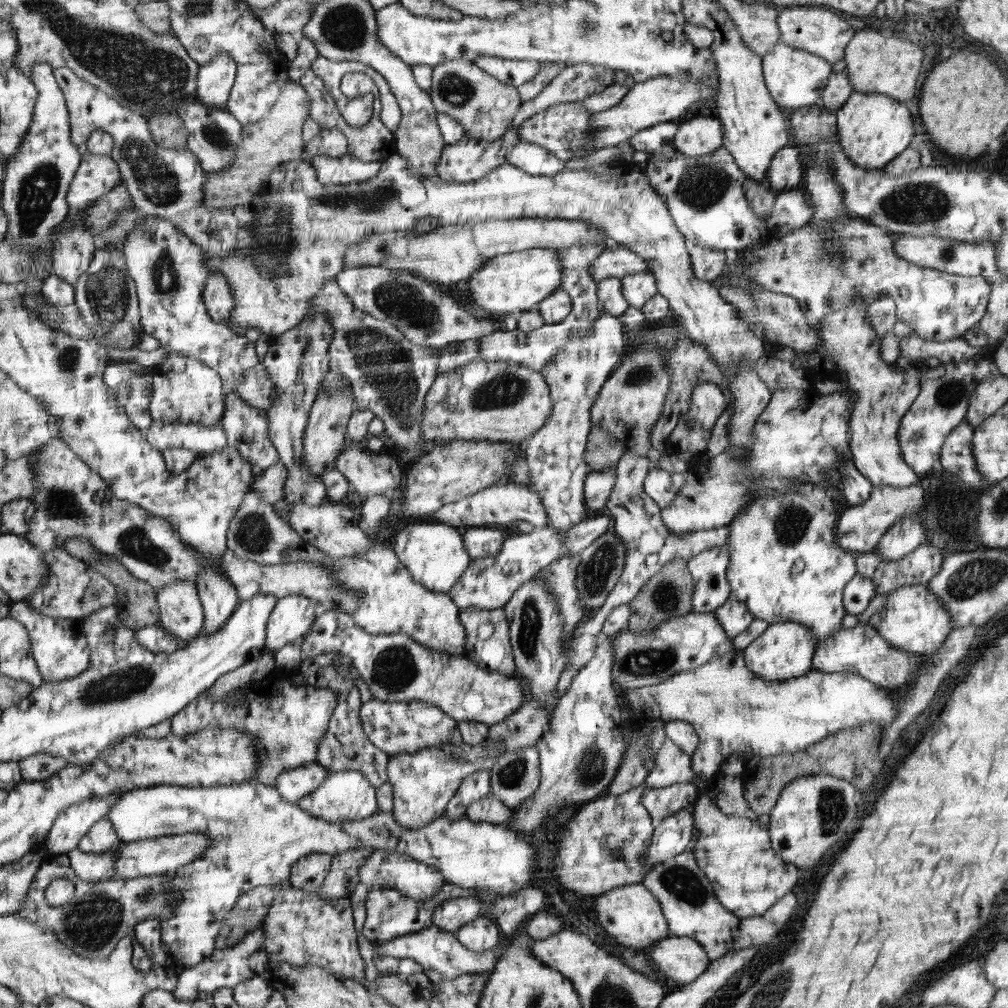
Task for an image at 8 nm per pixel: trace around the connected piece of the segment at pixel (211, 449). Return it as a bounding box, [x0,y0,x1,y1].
[144,419,227,456]

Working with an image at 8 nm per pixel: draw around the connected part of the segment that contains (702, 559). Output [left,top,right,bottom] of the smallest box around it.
[687,546,733,613]

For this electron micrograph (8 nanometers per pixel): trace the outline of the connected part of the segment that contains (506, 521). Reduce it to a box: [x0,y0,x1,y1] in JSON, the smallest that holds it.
[431,481,548,530]

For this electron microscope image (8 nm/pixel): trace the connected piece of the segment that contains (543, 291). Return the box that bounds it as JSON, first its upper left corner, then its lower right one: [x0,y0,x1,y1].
[465,248,562,317]

